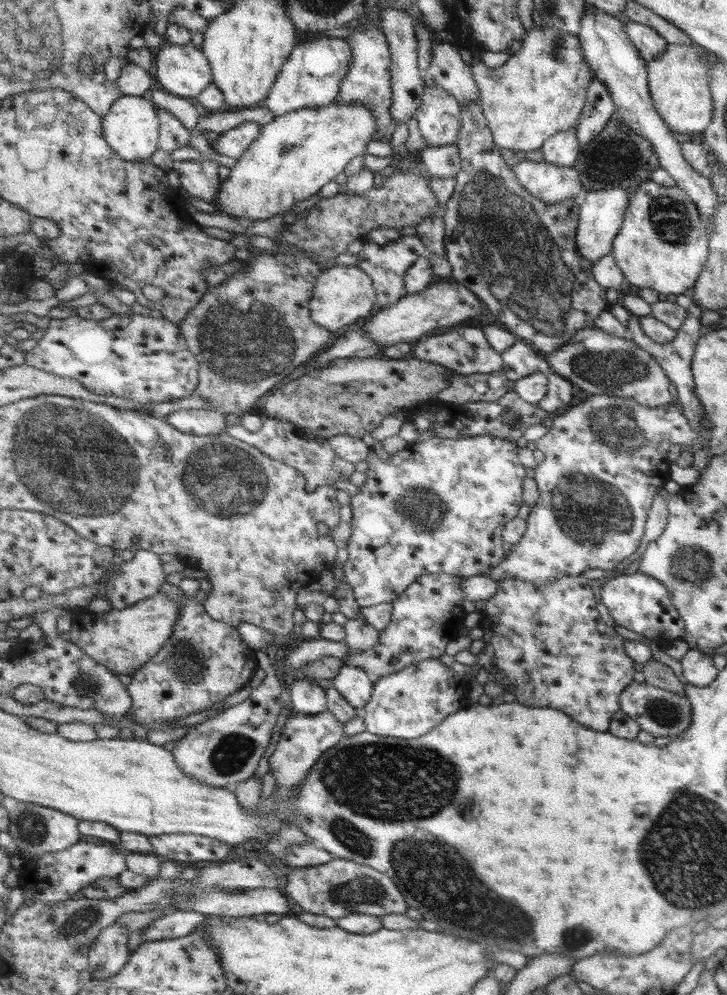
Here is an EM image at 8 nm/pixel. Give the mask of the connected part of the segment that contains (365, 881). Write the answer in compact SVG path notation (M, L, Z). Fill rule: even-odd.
M343 857L331 859L327 864L292 869L283 890L303 911L333 919L355 913L378 917L405 914L410 907L401 889L389 875Z

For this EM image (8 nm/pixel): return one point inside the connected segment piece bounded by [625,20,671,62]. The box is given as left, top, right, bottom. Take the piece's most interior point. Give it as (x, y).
(652, 45)

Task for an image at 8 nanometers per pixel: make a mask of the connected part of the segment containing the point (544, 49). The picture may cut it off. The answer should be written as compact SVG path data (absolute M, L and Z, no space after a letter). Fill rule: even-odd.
M533 25L522 40L521 48L510 55L500 68L486 68L481 61L472 63L475 82L479 86L480 108L493 132L499 148L527 151L539 150L553 135L578 128L583 110L587 107L590 85L595 80L588 62L585 62L582 40L565 29L551 25Z

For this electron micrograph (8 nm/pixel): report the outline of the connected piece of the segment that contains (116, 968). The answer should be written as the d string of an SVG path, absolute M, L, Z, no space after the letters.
M115 922L107 926L98 938L95 940L90 949L90 969L93 971L93 977L99 979L107 979L119 974L123 967L129 962L130 952L127 949L129 944L129 932L126 928Z

